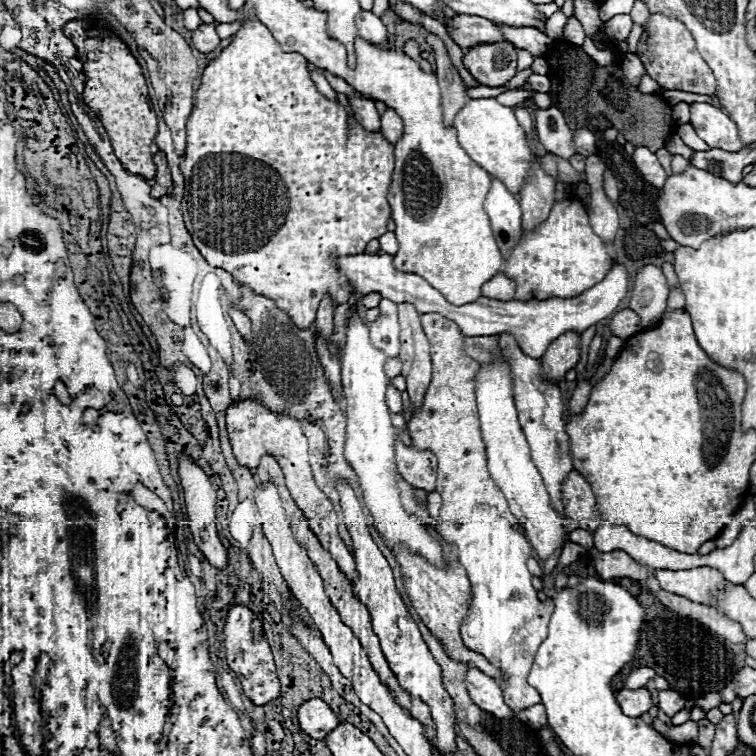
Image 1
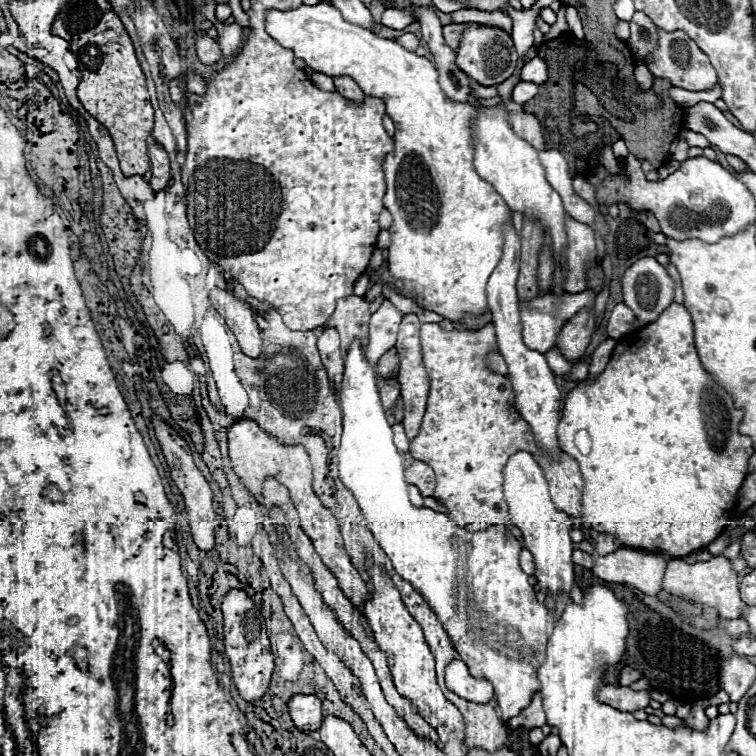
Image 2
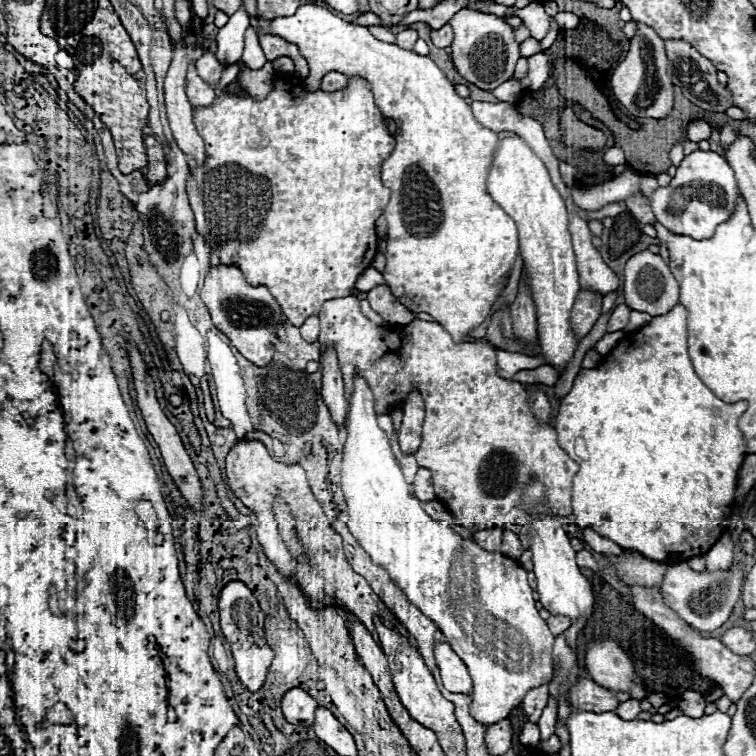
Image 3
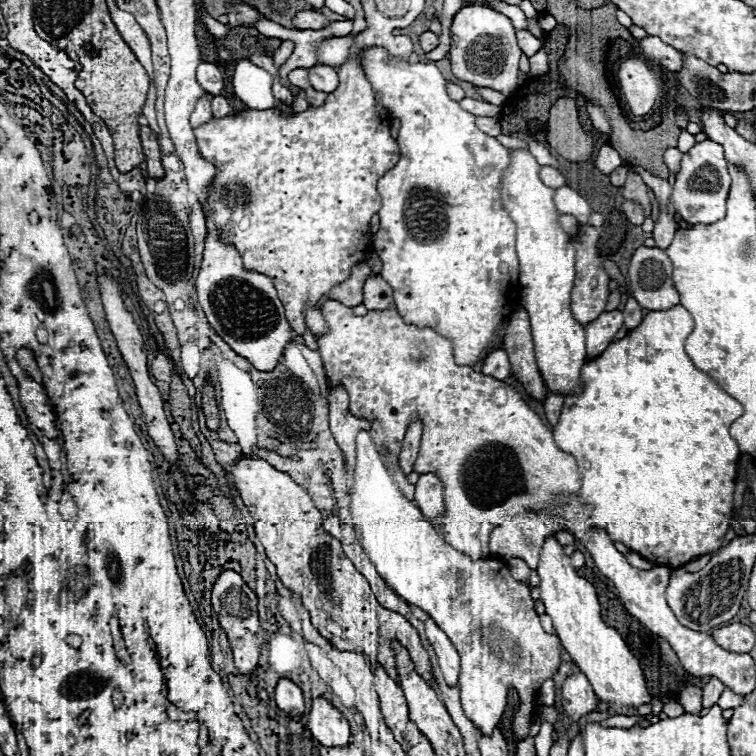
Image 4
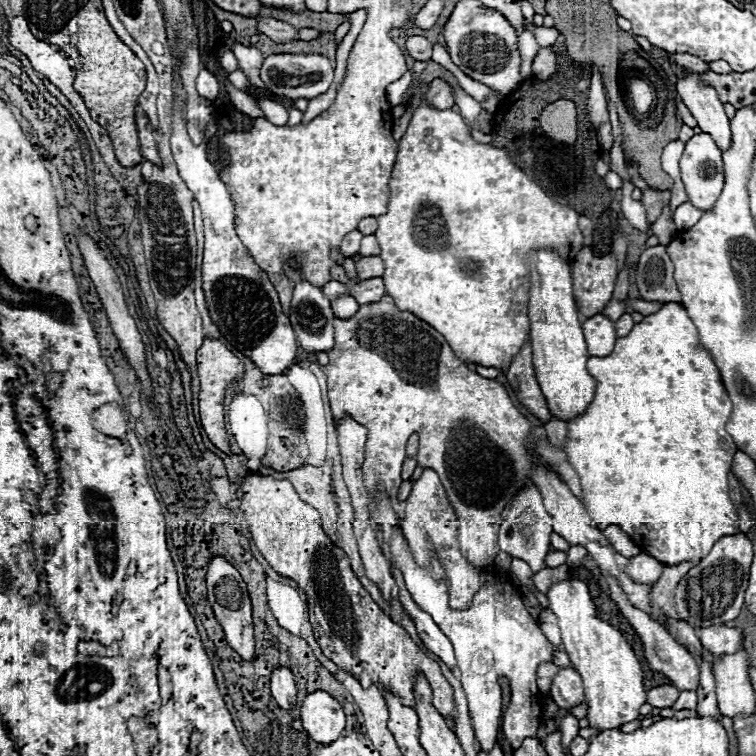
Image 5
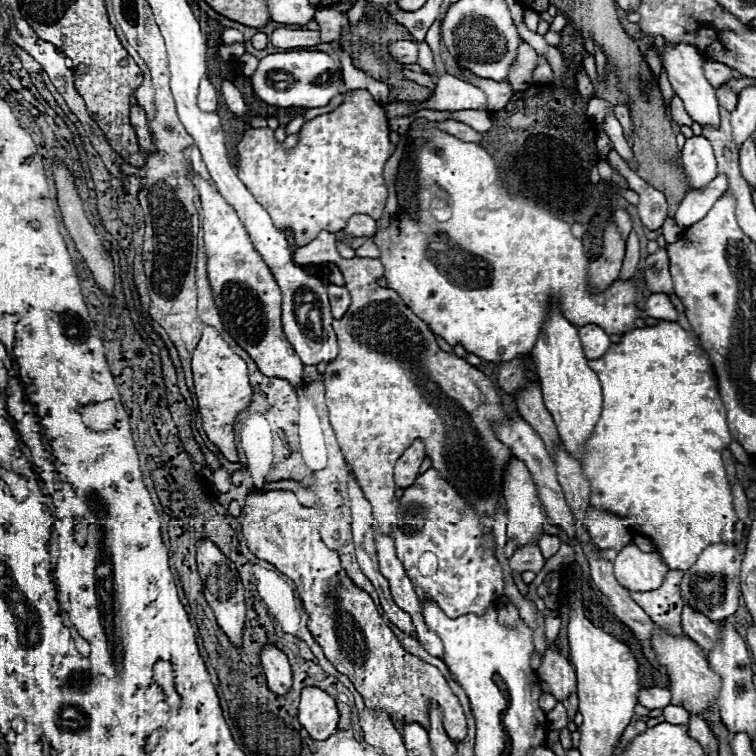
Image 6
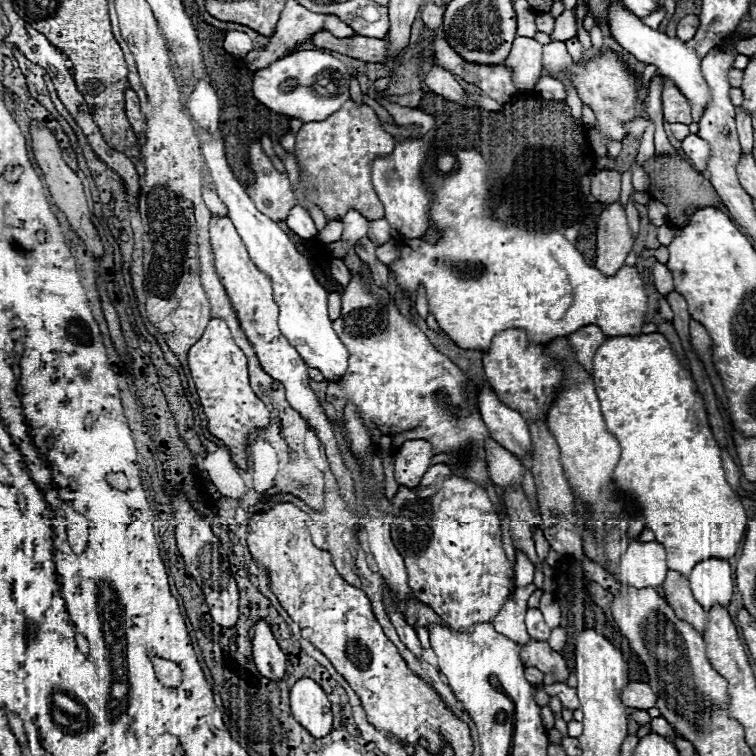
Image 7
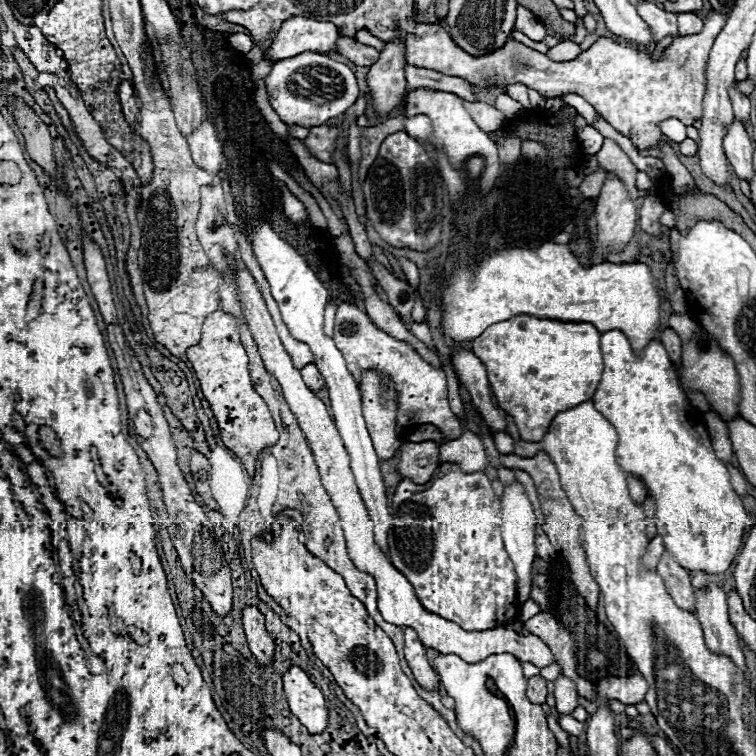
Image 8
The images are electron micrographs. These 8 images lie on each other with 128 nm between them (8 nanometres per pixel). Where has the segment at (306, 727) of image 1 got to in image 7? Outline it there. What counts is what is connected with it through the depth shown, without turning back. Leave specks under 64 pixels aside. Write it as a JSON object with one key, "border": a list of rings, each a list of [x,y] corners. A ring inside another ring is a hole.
{"border":[[[258,620],[252,628],[254,628],[252,654],[254,654],[258,672],[270,680],[280,680],[286,670],[286,658],[280,646],[276,644],[276,638],[272,636],[270,626],[264,620]]]}

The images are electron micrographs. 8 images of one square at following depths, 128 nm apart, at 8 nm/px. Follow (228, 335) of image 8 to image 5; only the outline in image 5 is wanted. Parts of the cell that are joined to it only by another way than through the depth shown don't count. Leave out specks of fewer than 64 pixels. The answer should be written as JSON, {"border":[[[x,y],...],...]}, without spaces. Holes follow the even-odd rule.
{"border":[[[204,338],[202,346],[196,352],[196,362],[200,374],[200,422],[210,442],[224,454],[230,454],[230,442],[228,442],[228,432],[224,422],[224,396],[232,384],[244,378],[244,364],[224,344],[220,344],[214,338]]]}

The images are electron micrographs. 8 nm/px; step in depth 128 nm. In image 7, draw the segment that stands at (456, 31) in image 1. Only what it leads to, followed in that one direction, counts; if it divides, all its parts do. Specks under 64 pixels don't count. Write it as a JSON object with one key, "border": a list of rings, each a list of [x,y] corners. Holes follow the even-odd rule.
{"border":[[[318,32],[312,36],[312,44],[316,44],[318,48],[328,48],[346,54],[362,62],[382,62],[386,56],[386,42],[378,38],[366,38],[366,36],[336,38],[330,32]]]}

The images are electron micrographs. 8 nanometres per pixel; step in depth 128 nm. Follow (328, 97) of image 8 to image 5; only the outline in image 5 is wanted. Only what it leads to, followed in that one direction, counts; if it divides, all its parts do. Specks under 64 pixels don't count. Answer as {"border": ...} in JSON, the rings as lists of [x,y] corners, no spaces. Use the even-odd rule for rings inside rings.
{"border":[[[272,54],[264,60],[260,78],[268,94],[272,96],[288,98],[288,100],[298,100],[298,98],[312,100],[330,88],[334,78],[334,66],[322,54]]]}

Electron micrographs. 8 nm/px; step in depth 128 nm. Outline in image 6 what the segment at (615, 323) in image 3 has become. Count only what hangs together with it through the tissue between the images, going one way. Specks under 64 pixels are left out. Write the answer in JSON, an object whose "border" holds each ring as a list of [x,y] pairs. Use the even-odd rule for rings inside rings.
{"border":[[[586,324],[580,328],[580,340],[582,340],[582,348],[588,360],[596,360],[600,358],[608,346],[610,346],[610,338],[608,334],[596,326],[596,324]]]}

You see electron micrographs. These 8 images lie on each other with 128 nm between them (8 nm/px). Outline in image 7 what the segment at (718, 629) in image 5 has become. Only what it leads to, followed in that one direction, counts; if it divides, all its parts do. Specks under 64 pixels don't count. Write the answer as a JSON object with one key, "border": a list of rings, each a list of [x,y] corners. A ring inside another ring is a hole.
{"border":[[[668,570],[666,580],[662,584],[662,590],[666,594],[668,604],[674,608],[676,616],[682,616],[682,620],[694,624],[694,628],[698,628],[698,632],[704,632],[706,612],[698,604],[698,600],[692,596],[688,576],[684,576],[676,570]]]}

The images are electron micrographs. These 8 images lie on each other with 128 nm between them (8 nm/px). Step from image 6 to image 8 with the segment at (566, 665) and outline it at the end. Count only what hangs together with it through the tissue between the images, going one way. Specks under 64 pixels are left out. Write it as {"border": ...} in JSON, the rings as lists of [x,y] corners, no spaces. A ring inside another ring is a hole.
{"border":[[[236,270],[234,272],[236,284],[238,284],[238,292],[240,292],[240,300],[242,300],[242,308],[244,308],[244,318],[258,342],[262,360],[268,368],[268,372],[280,382],[282,390],[284,390],[284,398],[290,404],[290,410],[294,412],[294,416],[298,418],[298,424],[302,428],[302,432],[306,434],[306,440],[314,452],[314,460],[316,466],[320,470],[320,478],[322,484],[340,516],[340,524],[346,536],[346,546],[348,546],[348,554],[354,562],[354,566],[366,574],[372,574],[378,586],[378,610],[384,616],[384,620],[390,620],[390,624],[398,624],[398,626],[410,626],[418,632],[422,644],[426,648],[438,650],[442,654],[456,654],[466,662],[482,662],[486,660],[490,654],[504,654],[510,652],[514,654],[518,660],[522,662],[532,662],[538,668],[544,668],[548,664],[554,662],[550,648],[534,634],[530,636],[520,636],[514,630],[506,630],[506,628],[494,628],[490,632],[468,632],[462,630],[456,622],[446,620],[442,616],[434,616],[432,612],[426,612],[422,608],[422,604],[416,598],[416,592],[412,588],[412,584],[388,562],[388,558],[384,556],[384,552],[378,548],[378,544],[374,542],[374,532],[372,532],[372,522],[368,518],[368,510],[362,502],[362,496],[358,492],[354,474],[350,470],[350,458],[346,448],[342,446],[342,438],[324,406],[322,400],[316,398],[316,394],[312,390],[306,388],[306,384],[302,382],[300,370],[292,366],[292,360],[288,356],[288,352],[284,350],[274,322],[268,314],[268,308],[264,304],[264,298],[252,278],[252,274],[248,270]]]}

